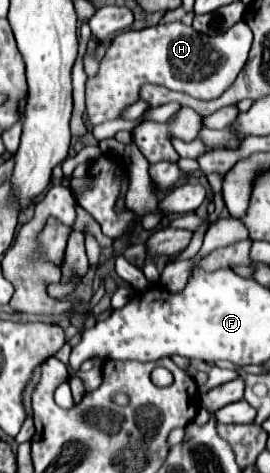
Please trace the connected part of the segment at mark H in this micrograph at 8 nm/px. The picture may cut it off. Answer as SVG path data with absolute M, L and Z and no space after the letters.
M180 21L140 31L122 31L106 49L98 75L86 81L86 127L122 119L124 109L138 101L140 89L146 83L156 83L202 101L218 99L242 71L250 45L252 31L246 23L238 23L228 33L216 37L202 35Z

